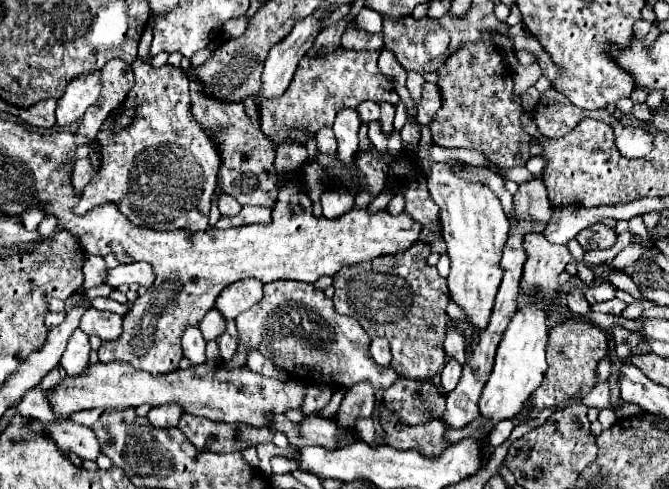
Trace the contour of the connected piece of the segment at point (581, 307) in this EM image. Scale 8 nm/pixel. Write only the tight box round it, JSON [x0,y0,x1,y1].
[566,290,590,318]

